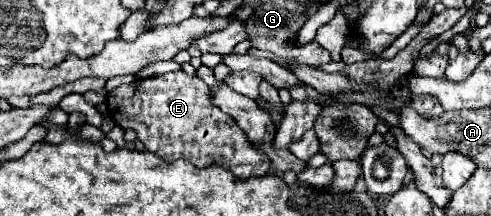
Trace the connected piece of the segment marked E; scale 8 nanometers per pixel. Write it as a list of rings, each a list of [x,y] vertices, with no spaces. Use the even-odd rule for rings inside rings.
[[[184,71],[148,77],[136,83],[136,87],[134,83],[122,85],[110,91],[106,103],[110,117],[122,129],[134,129],[144,147],[166,163],[184,157],[196,167],[220,165],[240,179],[270,173],[268,157],[250,145],[232,117],[210,103],[210,93],[202,79],[190,77]]]

